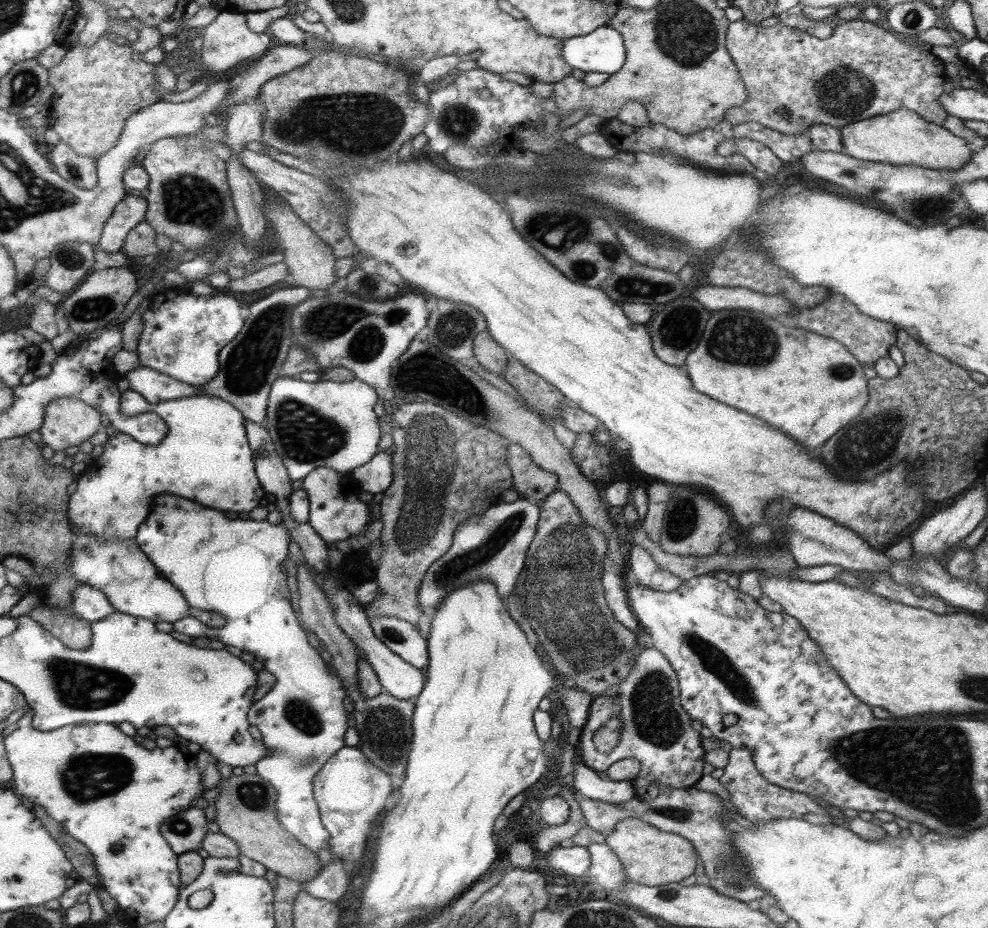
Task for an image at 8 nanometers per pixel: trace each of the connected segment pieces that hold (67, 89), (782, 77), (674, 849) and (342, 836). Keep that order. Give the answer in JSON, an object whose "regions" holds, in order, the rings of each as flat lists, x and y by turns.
{"regions":[[[109,34,101,36,92,46,76,44,66,52,66,56,57,66,49,70,49,84,54,93,50,99,48,128,52,128,59,140,70,145,76,154,97,159,117,144,125,120,141,108,150,106,164,98,154,91,156,79,154,71,159,64,144,62,142,54,132,50,128,42,115,39]],[[861,16,856,19,850,19,842,24,837,24,828,38,818,38,817,36,810,34,808,31,800,30,798,27,789,27,781,22,772,27,758,27,758,25,752,25,752,23,740,19,734,22,729,22,725,39,725,47,728,49,728,53,740,73,748,93,746,102,742,106,735,106,734,108,727,110,725,119,732,124,750,121,760,122,764,126,773,128,782,134,803,134,811,124,824,123,840,128,844,125,858,122,864,117,872,118,876,115,889,114,898,109,913,110,916,114,932,121,932,124,936,125,940,125,949,115,939,103,939,96,944,93,943,86,946,81,944,72,945,63,934,56,934,54,931,54,928,47,921,48,920,46,915,47,914,45,905,44,904,37,902,38,900,35,892,32,882,22,873,23]],[[625,818,616,824,605,843,618,855,630,882,645,886,681,883,695,874,697,852,679,834,664,832,641,818]],[[343,747,331,756,313,780,313,797,317,802,324,828,329,832,329,847,345,864,360,862,366,840,374,822,386,808,386,798,392,792,390,775,368,760,358,747]]]}

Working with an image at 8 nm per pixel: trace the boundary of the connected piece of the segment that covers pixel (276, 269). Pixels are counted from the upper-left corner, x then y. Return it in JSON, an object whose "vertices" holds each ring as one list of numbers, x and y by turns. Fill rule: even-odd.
{"vertices":[[283,263,268,265,258,271,248,272,245,277,231,279,226,291,236,296,245,292,254,292,268,288,278,282,290,281,288,267]]}

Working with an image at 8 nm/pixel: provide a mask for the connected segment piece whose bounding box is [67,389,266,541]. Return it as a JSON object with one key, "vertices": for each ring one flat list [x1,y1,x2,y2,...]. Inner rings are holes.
{"vertices":[[128,389,124,394,121,394,120,414,122,414,122,416,130,417,138,416,138,414,142,415,150,413,158,414,158,416,162,417,162,420,164,420,164,424,166,424,166,428,168,428,165,438,160,444,152,446,150,444,145,445,142,442,138,442,123,433,118,433,117,435,112,434,112,437,108,438,108,443,104,444,103,454,100,454,100,457,96,458,93,463,88,464,84,473,79,476,80,479,78,479,78,482,76,481,76,485,71,489,67,517,72,530,80,529,80,531,84,531,86,535,92,535,92,537,96,537,96,539,104,539,106,541,114,541,114,539,135,539,138,526,147,519,152,508,152,503,159,494,176,494,176,496,182,496,182,498,187,498,188,500,204,504,204,506,207,506,208,508,214,510,226,510,226,512,229,510,232,510,232,512,250,512,264,503,266,493,263,491,258,477,256,477,254,472,255,463,247,438,246,418,244,418,244,416,234,408,230,402,226,402,226,400,222,400,222,398,217,398,216,396,202,394,200,396,182,397,178,398,178,400,172,399,161,401,160,403,150,403,139,393,134,392,134,390]]}

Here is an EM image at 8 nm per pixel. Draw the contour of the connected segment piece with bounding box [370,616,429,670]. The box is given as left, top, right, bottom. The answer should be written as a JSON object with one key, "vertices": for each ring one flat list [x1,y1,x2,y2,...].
{"vertices":[[375,616,370,622,373,633,394,654,416,668,424,670,428,666,426,640,418,633,417,626,395,616]]}

